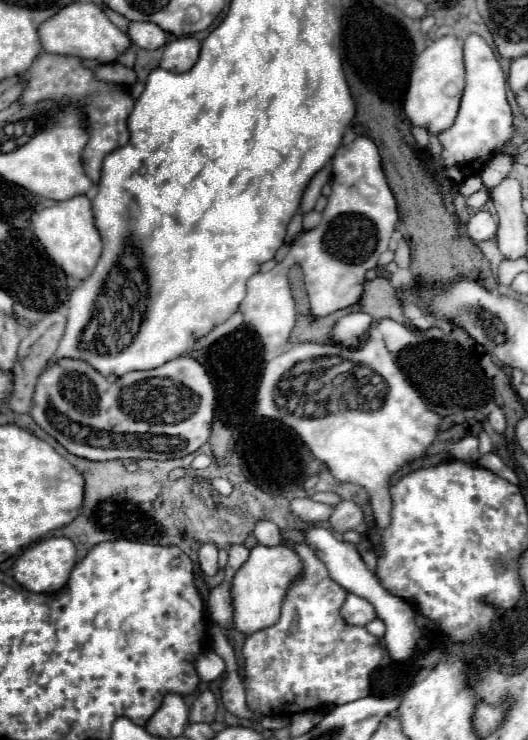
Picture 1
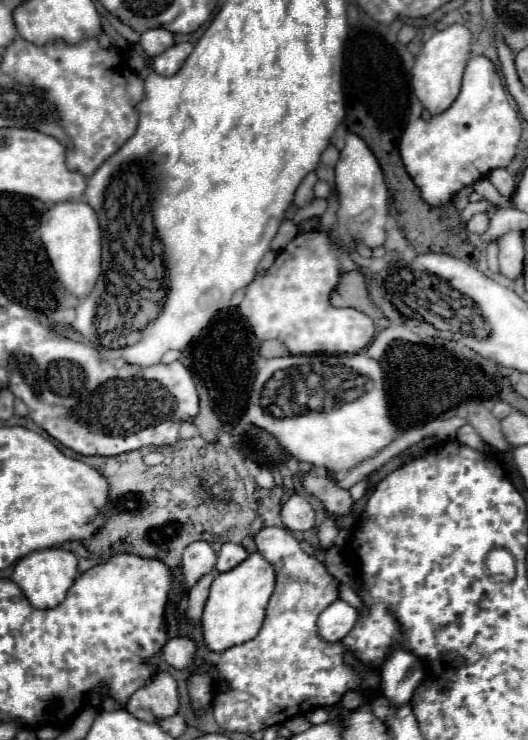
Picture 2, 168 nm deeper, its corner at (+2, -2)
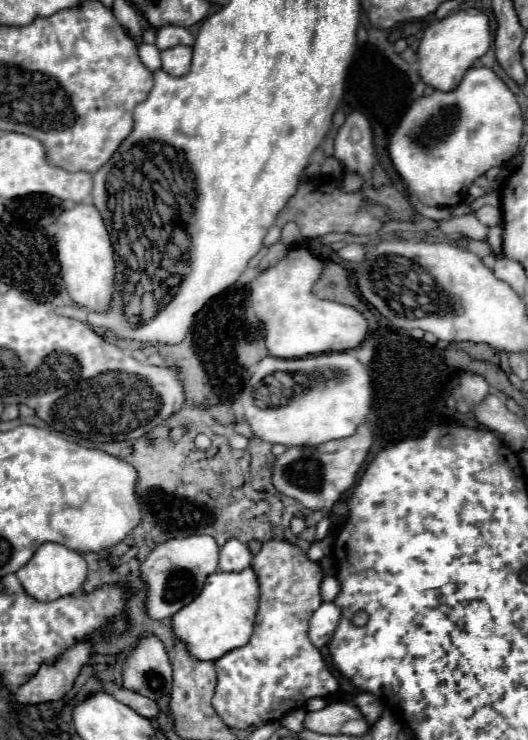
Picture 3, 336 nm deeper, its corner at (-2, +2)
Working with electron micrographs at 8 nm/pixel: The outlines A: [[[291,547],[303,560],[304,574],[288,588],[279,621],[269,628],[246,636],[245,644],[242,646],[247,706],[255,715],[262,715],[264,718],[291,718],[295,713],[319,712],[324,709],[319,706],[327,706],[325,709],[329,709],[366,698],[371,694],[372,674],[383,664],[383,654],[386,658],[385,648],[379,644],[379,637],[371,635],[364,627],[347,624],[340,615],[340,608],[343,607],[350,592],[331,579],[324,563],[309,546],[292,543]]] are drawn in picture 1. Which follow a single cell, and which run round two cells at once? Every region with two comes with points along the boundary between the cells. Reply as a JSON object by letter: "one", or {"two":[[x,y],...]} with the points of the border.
{"A":"one"}

